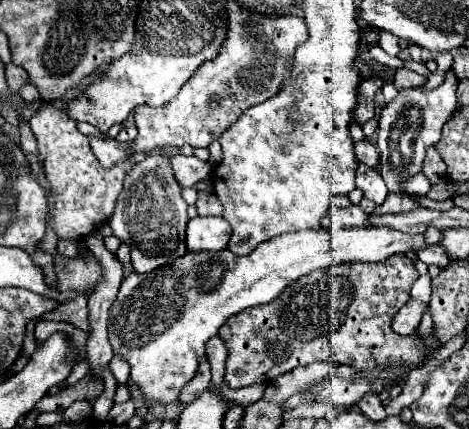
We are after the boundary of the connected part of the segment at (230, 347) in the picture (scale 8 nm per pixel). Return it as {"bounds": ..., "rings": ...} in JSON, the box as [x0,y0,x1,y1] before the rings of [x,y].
{"bounds":[219,255,423,389],"rings":[[[393,255],[385,263],[347,263],[317,269],[297,281],[293,281],[285,291],[267,305],[257,305],[245,309],[231,319],[227,319],[219,337],[227,347],[225,377],[231,389],[241,389],[253,383],[271,383],[279,375],[315,361],[327,361],[333,367],[347,365],[355,371],[373,371],[377,367],[395,367],[397,363],[417,363],[423,349],[413,349],[415,341],[411,337],[395,335],[391,329],[393,315],[411,299],[409,291],[419,277],[413,261],[407,255]]]}

